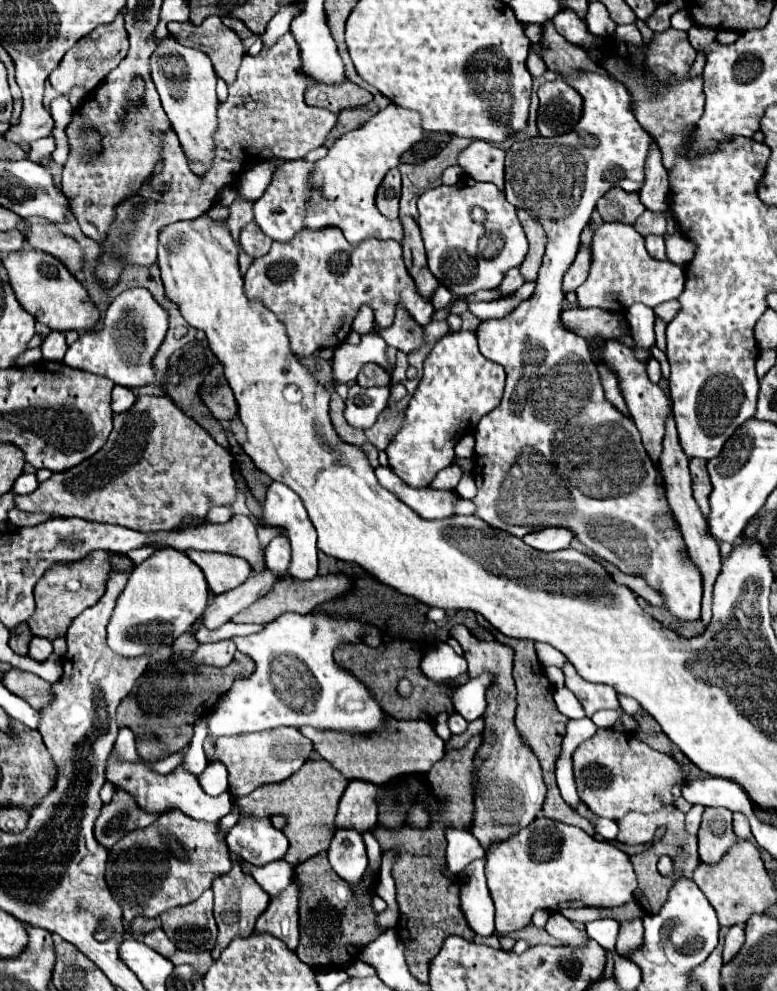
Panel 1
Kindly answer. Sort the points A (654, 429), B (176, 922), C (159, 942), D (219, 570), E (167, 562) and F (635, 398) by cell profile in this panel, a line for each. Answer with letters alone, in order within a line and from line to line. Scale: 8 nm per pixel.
A F
B
C
D
E

